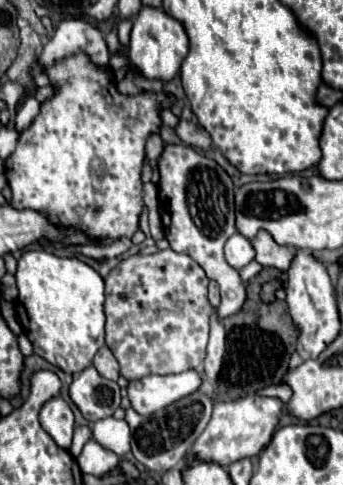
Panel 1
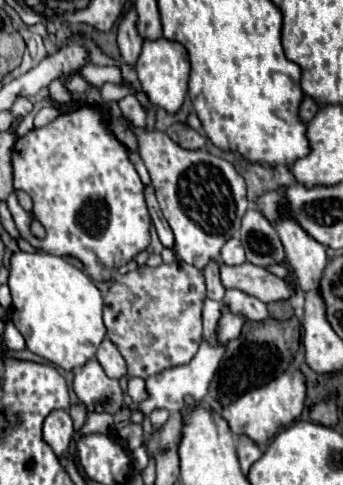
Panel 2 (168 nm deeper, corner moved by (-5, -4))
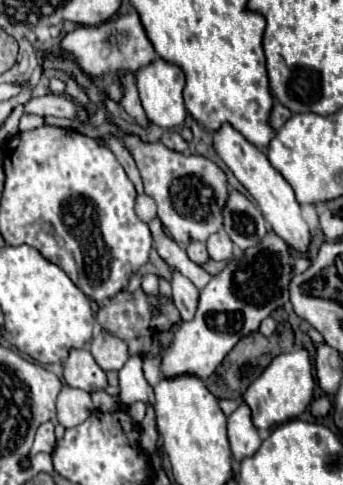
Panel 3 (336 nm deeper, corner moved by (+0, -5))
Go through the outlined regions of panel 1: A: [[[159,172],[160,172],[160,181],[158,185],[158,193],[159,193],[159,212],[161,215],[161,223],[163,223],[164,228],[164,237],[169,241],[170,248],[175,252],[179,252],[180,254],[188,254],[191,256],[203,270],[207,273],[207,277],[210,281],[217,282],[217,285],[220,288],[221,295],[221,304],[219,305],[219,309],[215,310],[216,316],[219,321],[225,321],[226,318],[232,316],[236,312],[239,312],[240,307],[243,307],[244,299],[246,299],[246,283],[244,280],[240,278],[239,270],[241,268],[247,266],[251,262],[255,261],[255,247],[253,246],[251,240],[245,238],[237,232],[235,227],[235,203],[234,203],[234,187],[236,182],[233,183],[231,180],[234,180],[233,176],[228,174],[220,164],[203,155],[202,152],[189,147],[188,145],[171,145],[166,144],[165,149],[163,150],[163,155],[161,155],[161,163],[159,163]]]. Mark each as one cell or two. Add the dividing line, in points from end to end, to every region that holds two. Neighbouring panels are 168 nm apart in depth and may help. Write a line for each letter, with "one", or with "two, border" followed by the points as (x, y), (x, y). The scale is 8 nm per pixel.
A: two, border (236, 232), (226, 240), (223, 246), (223, 253), (224, 258), (238, 271)

